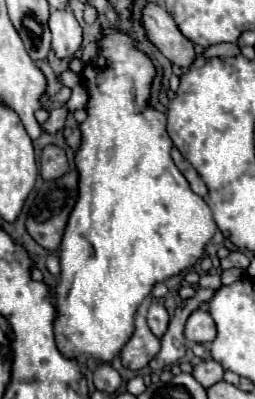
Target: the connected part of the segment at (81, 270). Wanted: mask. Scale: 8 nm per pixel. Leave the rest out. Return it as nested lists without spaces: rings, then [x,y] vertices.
[[[114,26],[102,28],[102,38],[98,40],[98,56],[92,60],[92,64],[88,62],[84,66],[82,74],[80,74],[82,86],[88,92],[88,104],[86,104],[88,118],[78,126],[78,130],[82,134],[80,148],[78,148],[76,158],[74,158],[74,164],[76,164],[76,170],[78,170],[78,200],[76,200],[72,212],[70,212],[70,218],[68,218],[68,224],[66,224],[66,230],[64,230],[64,236],[62,236],[62,244],[60,244],[60,268],[62,268],[62,272],[60,272],[60,284],[56,288],[58,318],[56,318],[56,324],[54,324],[58,348],[68,358],[76,358],[80,352],[86,352],[86,354],[92,354],[100,362],[112,362],[112,358],[120,352],[124,342],[128,342],[128,338],[130,338],[130,334],[134,330],[136,308],[152,292],[152,286],[158,284],[158,282],[164,282],[164,280],[172,278],[172,276],[178,276],[180,272],[184,272],[188,268],[192,268],[202,258],[206,244],[210,242],[210,238],[214,236],[214,232],[218,228],[214,218],[212,218],[212,212],[210,212],[208,204],[198,194],[194,194],[190,190],[186,178],[182,176],[182,172],[172,162],[170,152],[172,152],[174,144],[172,144],[172,140],[170,140],[170,136],[166,132],[166,114],[156,112],[148,102],[154,76],[156,76],[156,68],[154,68],[150,56],[146,52],[142,52],[140,48],[136,48],[134,38],[128,32],[122,32],[120,28],[114,28]]]

